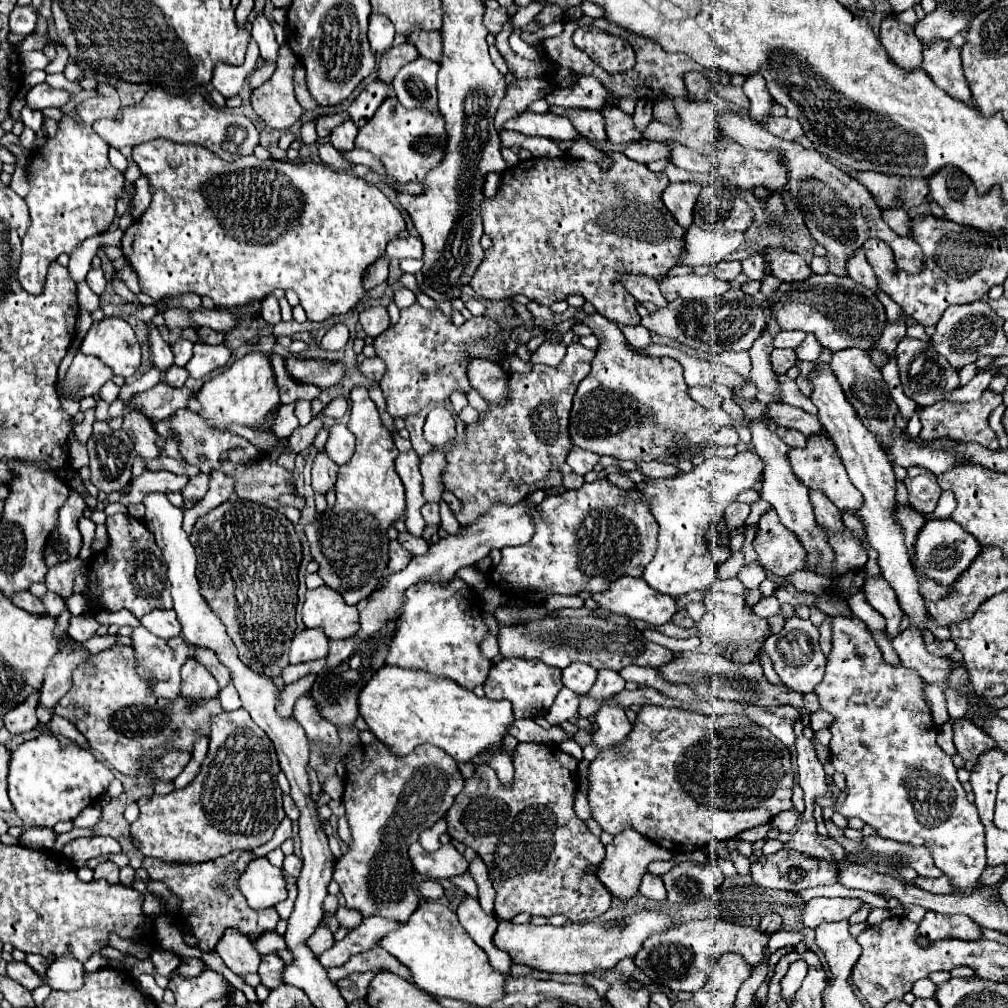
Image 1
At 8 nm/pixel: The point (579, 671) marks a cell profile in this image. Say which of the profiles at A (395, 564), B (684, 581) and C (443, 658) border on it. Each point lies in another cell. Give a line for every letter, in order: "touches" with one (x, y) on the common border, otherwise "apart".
A: apart
B: apart
C: apart

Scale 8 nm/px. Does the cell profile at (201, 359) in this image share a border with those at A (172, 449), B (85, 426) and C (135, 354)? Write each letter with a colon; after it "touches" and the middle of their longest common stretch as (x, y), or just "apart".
A: apart
B: apart
C: apart

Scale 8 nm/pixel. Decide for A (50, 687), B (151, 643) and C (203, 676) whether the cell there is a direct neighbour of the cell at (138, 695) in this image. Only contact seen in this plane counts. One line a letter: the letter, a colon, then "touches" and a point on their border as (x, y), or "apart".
A: touches (68, 690)
B: touches (146, 682)
C: touches (194, 707)

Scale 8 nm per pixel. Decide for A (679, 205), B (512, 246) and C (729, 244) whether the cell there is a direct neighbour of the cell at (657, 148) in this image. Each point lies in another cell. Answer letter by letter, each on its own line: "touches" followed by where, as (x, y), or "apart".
A: apart
B: touches (633, 160)
C: apart

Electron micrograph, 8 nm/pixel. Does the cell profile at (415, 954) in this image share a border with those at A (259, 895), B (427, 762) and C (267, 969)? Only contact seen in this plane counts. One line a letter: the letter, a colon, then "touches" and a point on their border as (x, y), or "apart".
A: apart
B: touches (410, 916)
C: apart

